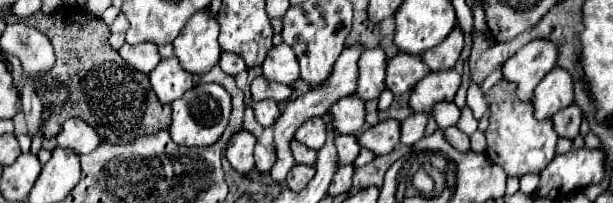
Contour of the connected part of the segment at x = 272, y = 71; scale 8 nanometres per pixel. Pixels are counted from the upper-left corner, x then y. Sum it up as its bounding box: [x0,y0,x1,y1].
[262,44,300,86]

